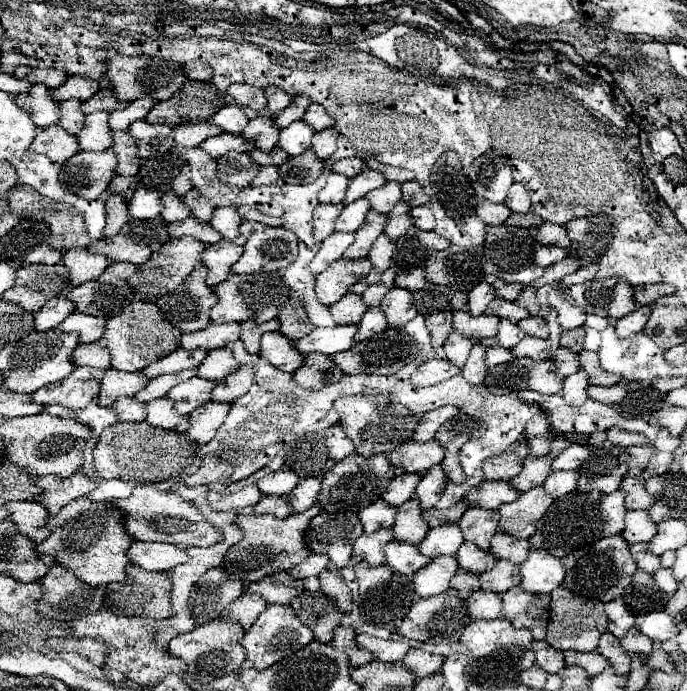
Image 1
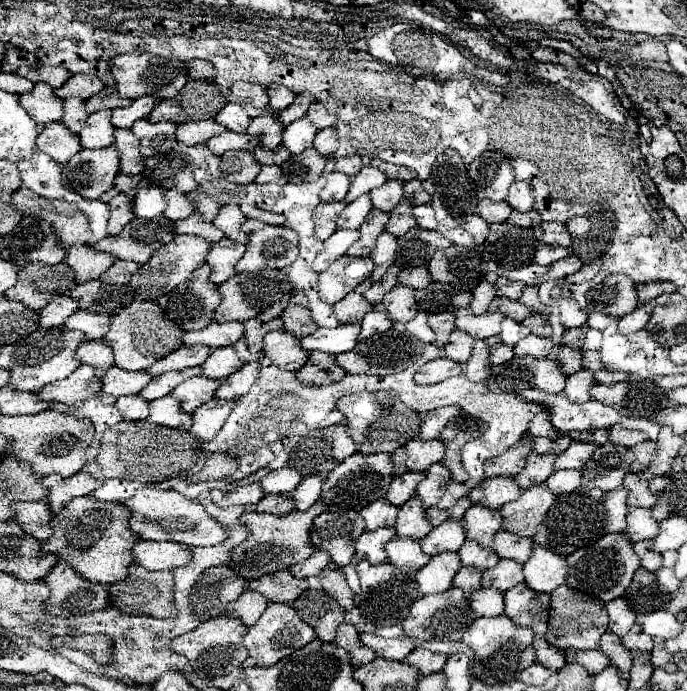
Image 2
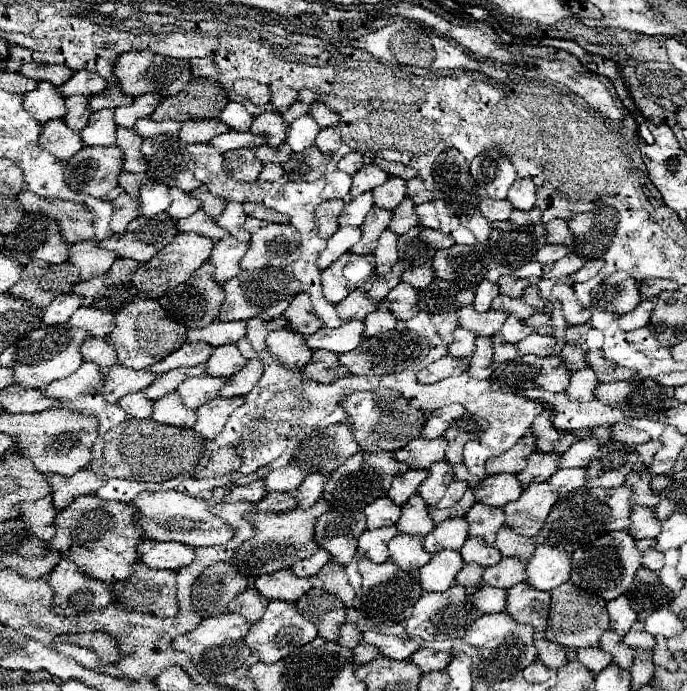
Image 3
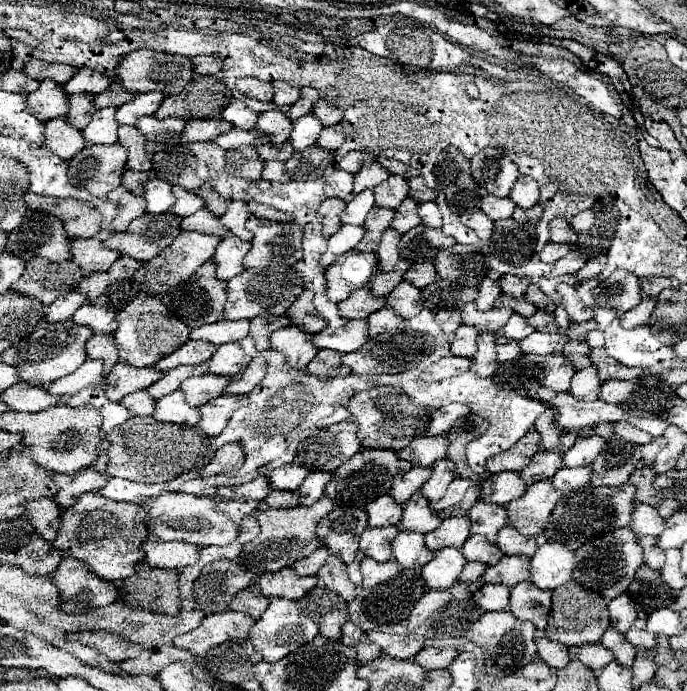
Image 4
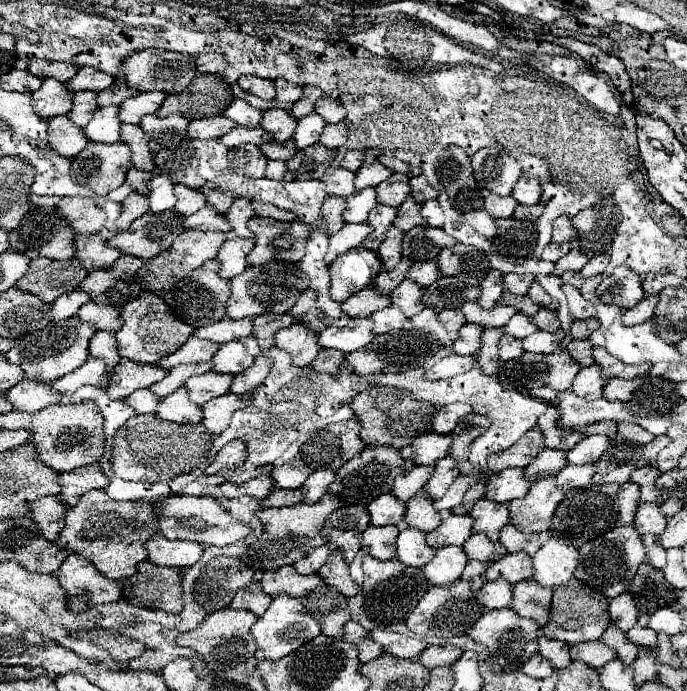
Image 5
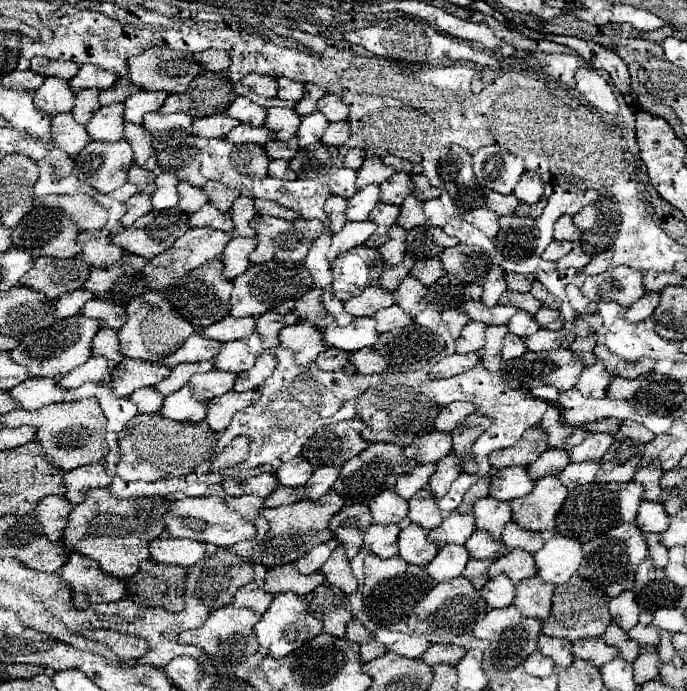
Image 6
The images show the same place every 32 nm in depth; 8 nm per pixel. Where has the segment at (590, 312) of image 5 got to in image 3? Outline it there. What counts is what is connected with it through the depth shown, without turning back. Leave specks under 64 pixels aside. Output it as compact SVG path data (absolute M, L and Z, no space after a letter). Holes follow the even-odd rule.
M562 286L560 292L558 292L558 300L560 300L560 306L562 306L562 312L564 312L564 322L568 326L580 326L580 324L586 324L590 320L590 312L586 308L580 306L580 302L576 300L574 296L574 290L570 286Z

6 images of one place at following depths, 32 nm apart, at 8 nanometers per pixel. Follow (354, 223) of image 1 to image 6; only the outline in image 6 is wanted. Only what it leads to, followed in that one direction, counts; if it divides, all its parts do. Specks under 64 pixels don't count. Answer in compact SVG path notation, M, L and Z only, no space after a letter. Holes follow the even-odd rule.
M366 186L358 190L352 198L348 198L348 210L346 210L346 220L348 222L364 222L368 220L370 210L378 204L378 186Z

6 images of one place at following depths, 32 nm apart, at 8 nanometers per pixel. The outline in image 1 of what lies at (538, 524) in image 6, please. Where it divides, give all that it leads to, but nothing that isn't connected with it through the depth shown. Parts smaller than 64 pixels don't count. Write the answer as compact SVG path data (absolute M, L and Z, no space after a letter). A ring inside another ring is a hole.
M536 486L520 494L518 500L498 508L498 514L500 514L498 530L518 536L520 540L530 538L536 530L534 522L546 514L550 504L552 504L552 498L544 492L542 486Z

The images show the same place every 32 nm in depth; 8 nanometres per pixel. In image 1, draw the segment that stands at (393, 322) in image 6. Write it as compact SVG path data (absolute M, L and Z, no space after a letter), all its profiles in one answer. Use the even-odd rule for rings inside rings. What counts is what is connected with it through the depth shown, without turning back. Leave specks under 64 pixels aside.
M372 308L368 310L362 320L358 322L358 332L354 336L354 342L362 342L362 340L368 340L370 336L374 336L376 332L382 332L386 328L386 318L384 314L380 312L380 308Z

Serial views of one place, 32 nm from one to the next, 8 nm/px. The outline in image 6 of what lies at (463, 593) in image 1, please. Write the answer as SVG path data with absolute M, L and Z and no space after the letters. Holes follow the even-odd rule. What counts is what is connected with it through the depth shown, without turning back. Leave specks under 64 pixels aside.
M472 558L472 560L468 560L468 564L466 564L462 576L468 578L468 580L474 580L474 578L486 574L486 570L488 570L490 564L492 564L490 560L474 560L474 558Z

